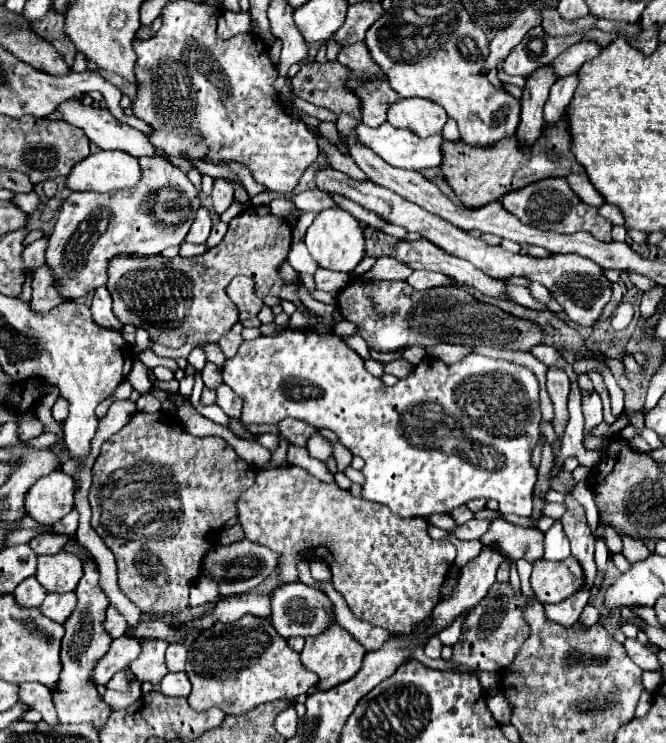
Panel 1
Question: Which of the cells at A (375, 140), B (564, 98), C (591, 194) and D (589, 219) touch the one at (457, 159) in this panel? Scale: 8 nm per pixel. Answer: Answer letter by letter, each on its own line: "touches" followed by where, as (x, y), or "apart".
A: touches (441, 153)
B: touches (555, 123)
C: touches (575, 173)
D: touches (531, 183)

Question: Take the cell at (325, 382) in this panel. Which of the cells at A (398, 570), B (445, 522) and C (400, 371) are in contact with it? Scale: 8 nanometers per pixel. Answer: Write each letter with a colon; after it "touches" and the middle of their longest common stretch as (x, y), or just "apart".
A: touches (390, 509)
B: touches (438, 513)
C: touches (406, 376)

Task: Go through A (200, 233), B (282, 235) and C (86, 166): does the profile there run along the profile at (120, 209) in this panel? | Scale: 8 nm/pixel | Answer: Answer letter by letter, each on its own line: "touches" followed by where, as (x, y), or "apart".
A: touches (188, 231)
B: touches (125, 254)
C: touches (116, 190)

